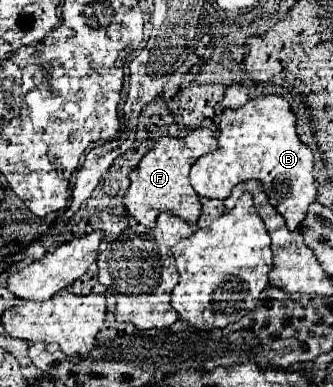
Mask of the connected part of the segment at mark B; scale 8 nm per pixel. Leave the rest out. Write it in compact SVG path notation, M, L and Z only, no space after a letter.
M266 95L250 99L240 109L226 109L222 113L218 149L202 155L192 165L190 185L200 197L226 199L236 183L258 179L274 209L284 215L288 229L296 229L304 221L308 205L316 199L312 169L312 149L296 133L296 115L290 103L280 95Z

